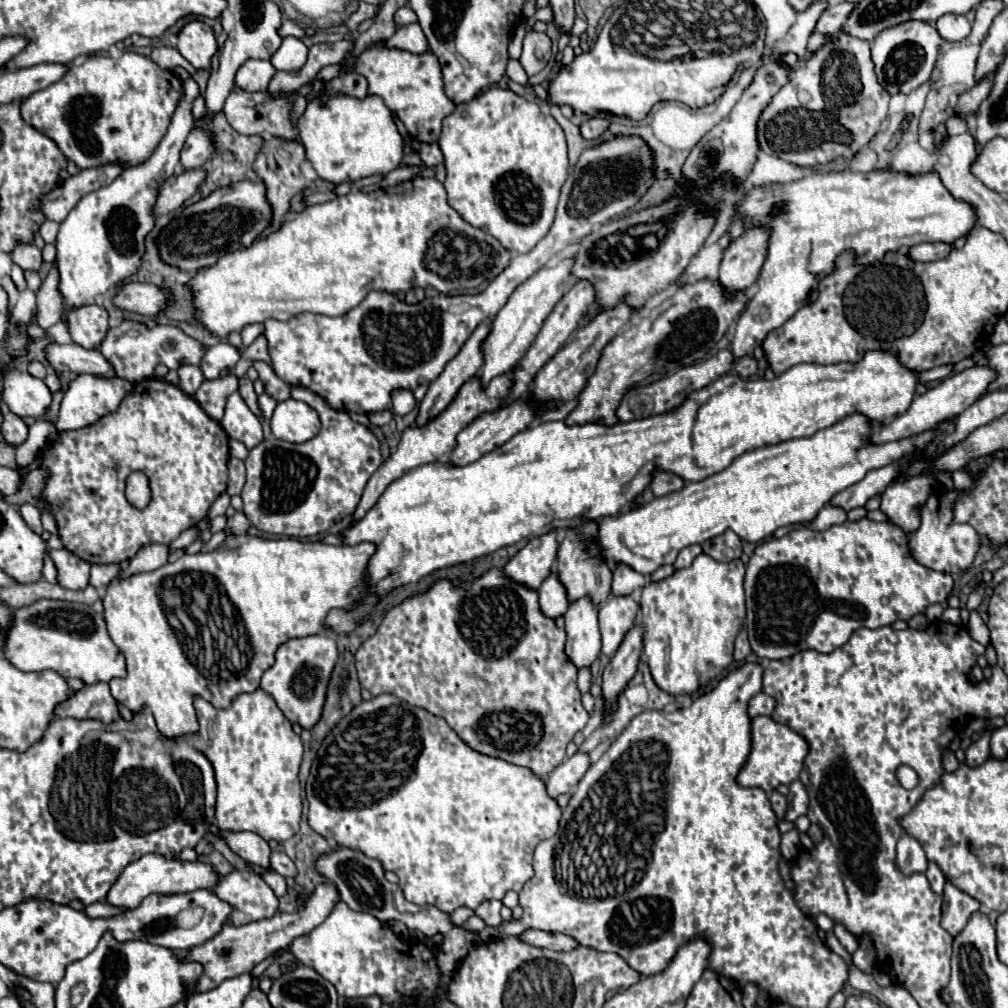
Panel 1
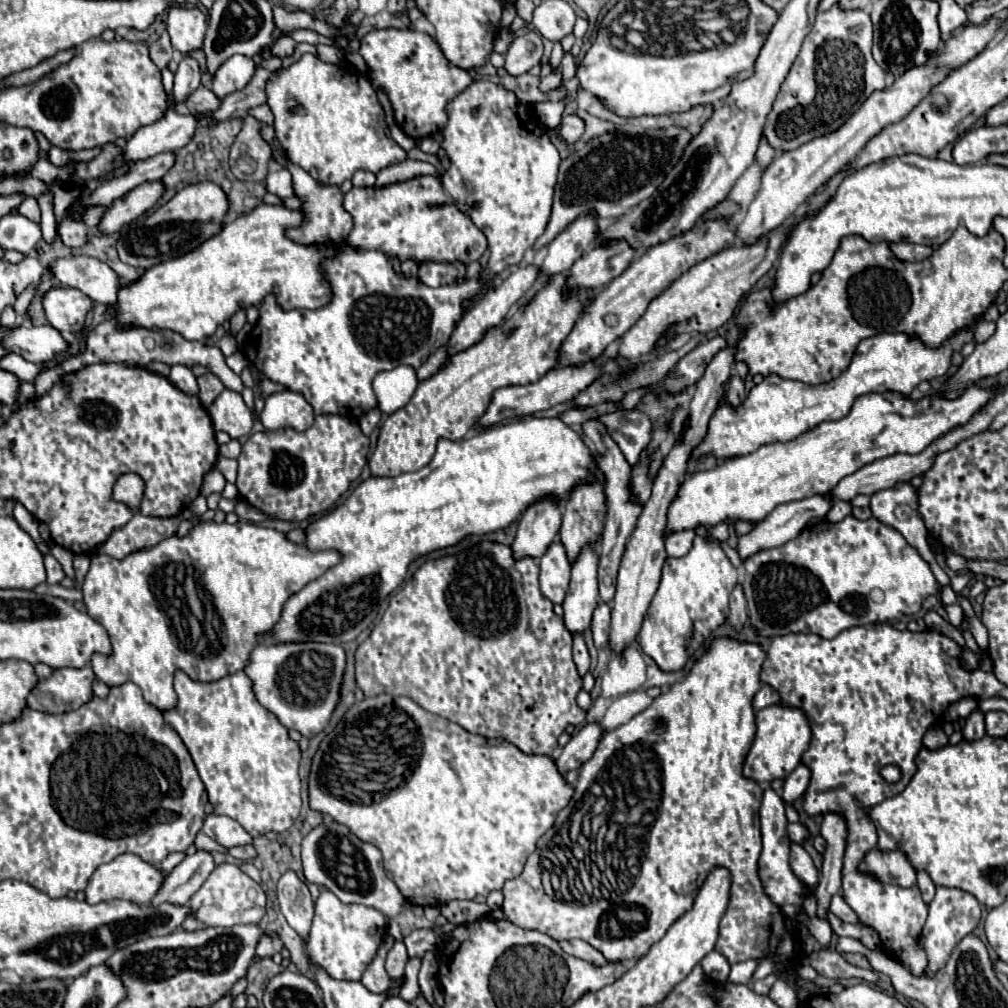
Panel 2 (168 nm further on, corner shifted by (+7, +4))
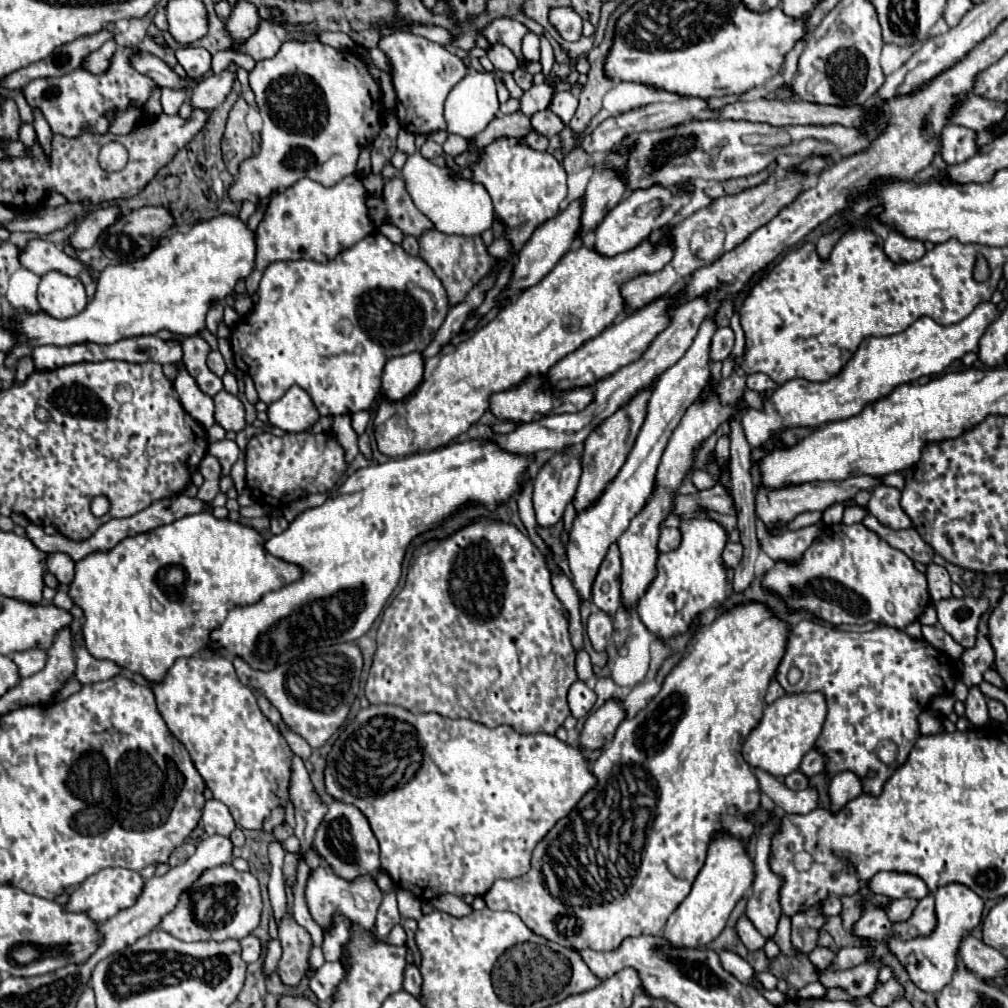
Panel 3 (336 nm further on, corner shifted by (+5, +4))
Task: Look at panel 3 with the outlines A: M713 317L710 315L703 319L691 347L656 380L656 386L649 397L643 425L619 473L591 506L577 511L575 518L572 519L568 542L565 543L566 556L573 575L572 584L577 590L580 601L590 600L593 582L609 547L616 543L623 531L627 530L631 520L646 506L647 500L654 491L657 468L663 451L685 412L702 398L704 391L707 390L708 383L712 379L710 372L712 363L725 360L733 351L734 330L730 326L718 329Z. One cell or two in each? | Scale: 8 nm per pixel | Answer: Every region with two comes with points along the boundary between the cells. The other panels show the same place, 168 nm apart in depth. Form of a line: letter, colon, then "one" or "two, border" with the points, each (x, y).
A: two, border (717, 328), (714, 331), (709, 346), (712, 362)

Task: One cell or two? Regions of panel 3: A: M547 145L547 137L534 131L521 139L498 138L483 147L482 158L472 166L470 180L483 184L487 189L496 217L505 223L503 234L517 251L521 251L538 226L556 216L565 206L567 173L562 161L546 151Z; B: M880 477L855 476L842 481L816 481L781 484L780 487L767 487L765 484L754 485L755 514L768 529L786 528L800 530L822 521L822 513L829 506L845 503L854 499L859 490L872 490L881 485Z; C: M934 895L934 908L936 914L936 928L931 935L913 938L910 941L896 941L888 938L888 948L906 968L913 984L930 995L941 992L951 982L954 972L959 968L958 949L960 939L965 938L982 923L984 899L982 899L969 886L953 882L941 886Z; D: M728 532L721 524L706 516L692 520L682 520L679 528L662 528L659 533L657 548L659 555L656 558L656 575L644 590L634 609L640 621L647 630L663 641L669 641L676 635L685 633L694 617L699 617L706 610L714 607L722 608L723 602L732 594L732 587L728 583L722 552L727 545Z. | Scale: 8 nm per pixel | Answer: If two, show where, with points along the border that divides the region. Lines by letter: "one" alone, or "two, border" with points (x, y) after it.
A: two, border (519, 139), (522, 144), (533, 149), (545, 151)
B: two, border (821, 513), (818, 510), (803, 511), (796, 515), (785, 527)
C: one
D: two, border (678, 528), (678, 544), (673, 549), (659, 552)

